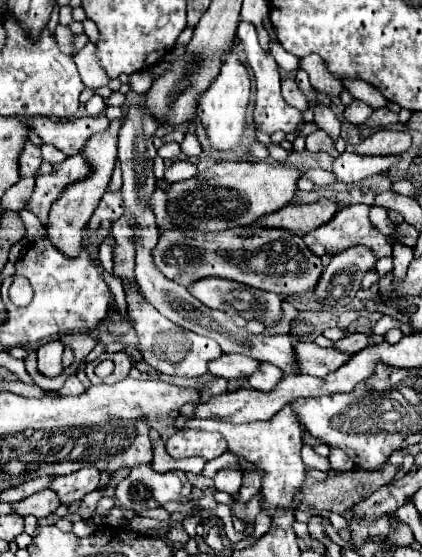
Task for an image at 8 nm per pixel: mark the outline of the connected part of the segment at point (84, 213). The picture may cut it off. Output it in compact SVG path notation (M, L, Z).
M123 118L113 120L107 130L103 130L103 132L99 132L87 140L87 144L83 146L83 150L79 154L85 158L85 162L91 168L89 176L65 186L61 196L51 206L47 236L53 240L53 244L57 244L57 248L61 248L61 252L67 252L67 256L77 256L77 252L81 250L81 246L83 246L81 228L87 226L87 222L89 222L91 214L95 212L101 196L107 192L111 174L113 174L113 168L117 162L117 136L119 136L121 124L123 124Z

